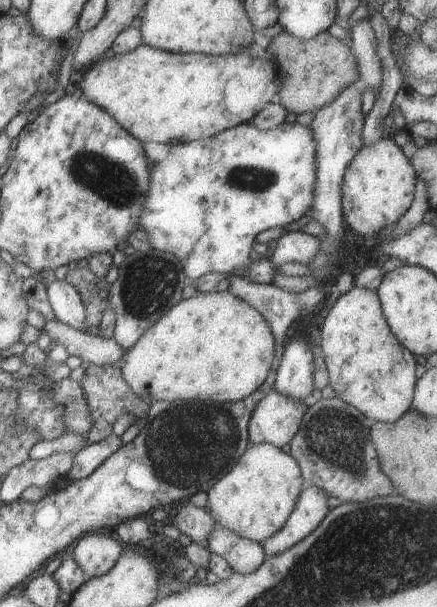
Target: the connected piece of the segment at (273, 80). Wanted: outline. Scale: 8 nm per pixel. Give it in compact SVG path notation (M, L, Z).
M281 31L270 39L265 49L254 42L240 54L176 54L148 45L138 45L130 52L100 58L84 72L78 93L84 100L105 110L141 143L185 143L208 138L251 118L265 105L277 101L287 112L298 115L316 111L328 104L343 88L358 83L357 62L348 42L331 37L326 31L309 39L297 39Z

